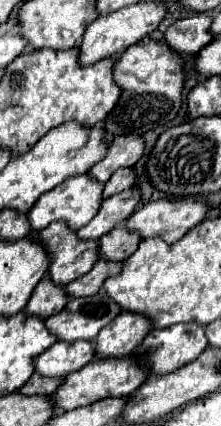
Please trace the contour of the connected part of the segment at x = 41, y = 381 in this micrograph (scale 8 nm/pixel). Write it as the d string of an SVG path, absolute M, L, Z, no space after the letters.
M38 372L18 390L20 394L32 396L32 394L54 394L60 386L62 386L64 378L48 378L48 376L40 376Z

